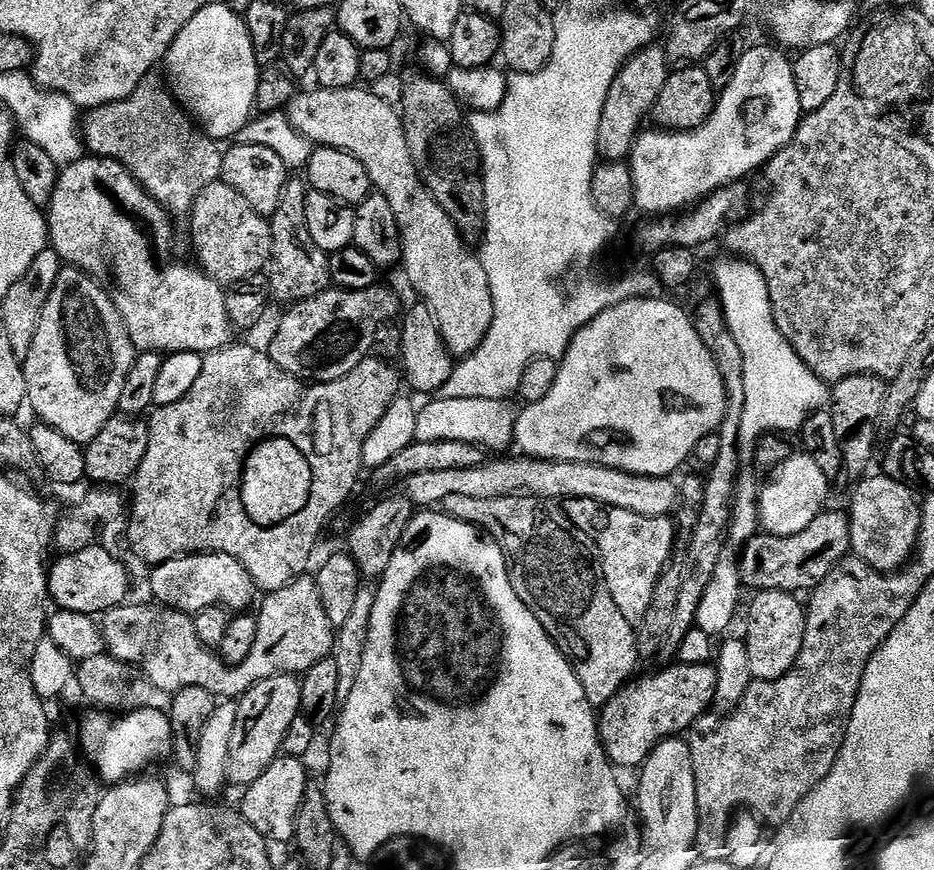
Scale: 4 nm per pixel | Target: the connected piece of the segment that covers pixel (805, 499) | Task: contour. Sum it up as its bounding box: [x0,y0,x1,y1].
[759,454,830,536]

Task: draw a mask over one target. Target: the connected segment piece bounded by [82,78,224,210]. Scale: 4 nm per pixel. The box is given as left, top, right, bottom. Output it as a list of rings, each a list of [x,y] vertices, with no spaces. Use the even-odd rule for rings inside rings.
[[[143,80],[134,90],[134,94],[118,102],[91,109],[85,115],[88,117],[84,116],[82,120],[83,147],[93,157],[120,163],[164,209],[188,210],[203,188],[221,179],[224,171],[224,152],[217,141],[211,140],[206,133],[200,131],[192,117],[176,103],[171,91],[163,83],[155,84],[154,80]]]

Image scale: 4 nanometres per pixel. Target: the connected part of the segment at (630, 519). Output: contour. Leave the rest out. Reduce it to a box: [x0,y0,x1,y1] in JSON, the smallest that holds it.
[562,498,678,626]

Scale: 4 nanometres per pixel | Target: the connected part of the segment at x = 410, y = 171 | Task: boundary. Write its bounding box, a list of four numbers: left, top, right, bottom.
[286,86,494,358]

